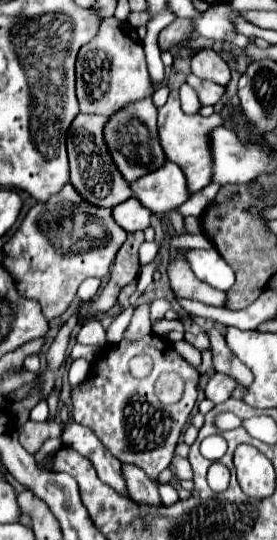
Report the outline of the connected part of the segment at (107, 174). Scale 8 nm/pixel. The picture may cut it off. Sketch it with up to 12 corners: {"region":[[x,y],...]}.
{"region":[[104,116],[70,126],[70,182],[92,206],[128,198],[106,142]]}

